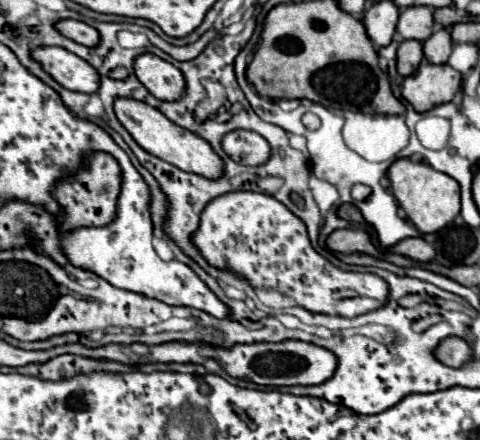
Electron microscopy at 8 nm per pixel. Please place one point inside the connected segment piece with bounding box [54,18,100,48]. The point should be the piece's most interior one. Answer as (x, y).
(80, 32)

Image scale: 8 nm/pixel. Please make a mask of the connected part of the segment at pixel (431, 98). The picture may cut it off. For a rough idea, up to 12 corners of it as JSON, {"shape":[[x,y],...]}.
{"shape":[[422,62],[404,78],[416,112],[446,104],[462,86],[448,64]]}

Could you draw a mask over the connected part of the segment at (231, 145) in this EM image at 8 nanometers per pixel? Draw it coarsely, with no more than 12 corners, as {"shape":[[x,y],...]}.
{"shape":[[252,130],[224,134],[222,150],[238,164],[260,166],[270,144]]}

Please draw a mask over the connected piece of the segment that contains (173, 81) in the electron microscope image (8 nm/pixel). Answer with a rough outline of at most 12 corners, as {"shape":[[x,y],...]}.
{"shape":[[154,54],[136,56],[134,74],[158,100],[184,92],[182,72]]}

